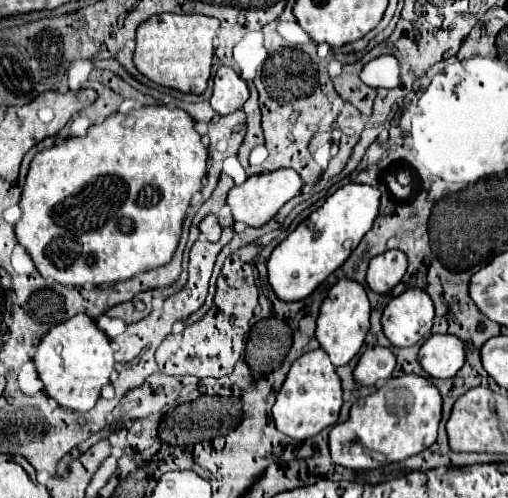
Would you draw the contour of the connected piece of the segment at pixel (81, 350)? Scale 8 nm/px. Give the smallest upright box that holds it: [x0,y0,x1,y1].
[33,316,115,412]

